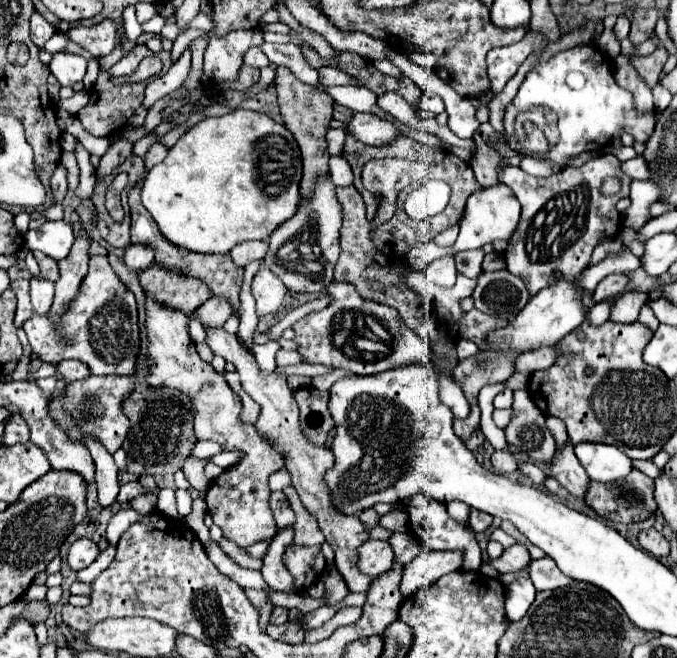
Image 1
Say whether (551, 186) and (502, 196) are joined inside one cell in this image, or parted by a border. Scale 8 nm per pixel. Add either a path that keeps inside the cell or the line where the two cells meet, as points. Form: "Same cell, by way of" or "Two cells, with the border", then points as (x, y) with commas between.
Two cells, with the border (499, 183), (506, 184), (511, 188), (520, 205), (519, 221), (511, 239), (508, 241)

